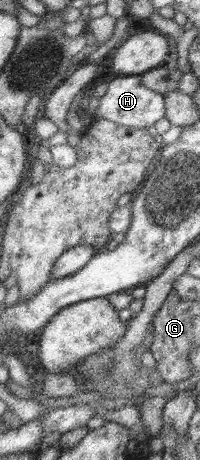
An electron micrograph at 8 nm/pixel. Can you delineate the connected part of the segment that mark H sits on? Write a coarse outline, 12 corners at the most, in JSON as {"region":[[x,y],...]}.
{"region":[[140,75],[110,80],[94,118],[147,129],[165,117],[163,94]]}

